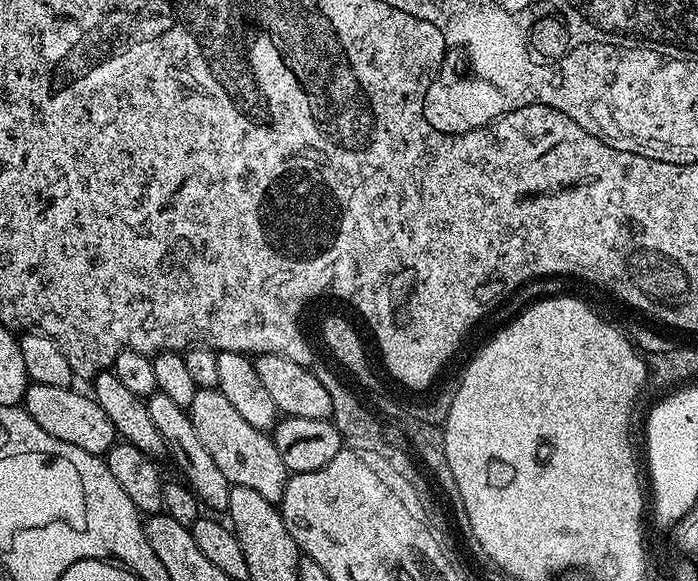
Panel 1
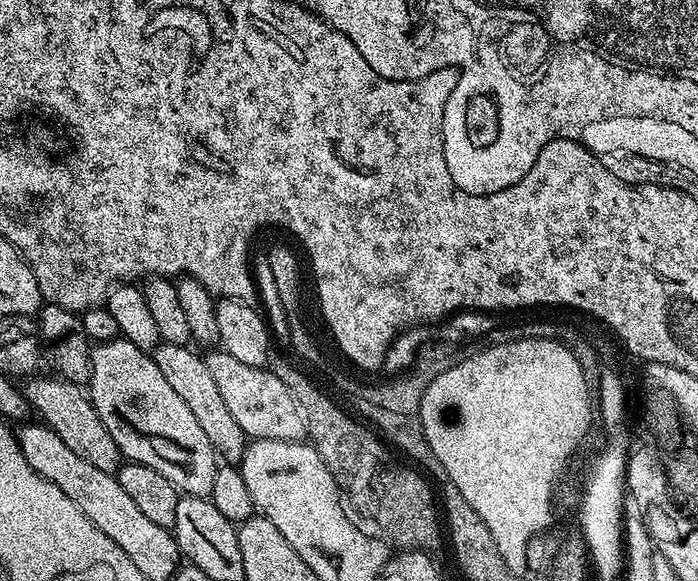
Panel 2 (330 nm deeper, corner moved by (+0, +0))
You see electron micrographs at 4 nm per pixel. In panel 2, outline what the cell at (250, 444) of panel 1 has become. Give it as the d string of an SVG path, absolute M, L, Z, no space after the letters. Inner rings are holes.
M161 343L154 353L154 359L158 370L162 370L162 378L170 382L178 398L182 398L182 402L186 402L187 408L194 413L194 419L198 421L198 426L202 426L206 438L210 438L217 457L224 462L239 462L244 457L246 447L244 431L230 415L226 401L223 400L218 385L210 375L210 366L206 366L204 356L196 353L195 350L197 351L195 347L187 344Z

